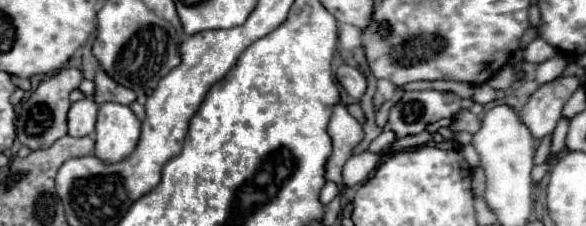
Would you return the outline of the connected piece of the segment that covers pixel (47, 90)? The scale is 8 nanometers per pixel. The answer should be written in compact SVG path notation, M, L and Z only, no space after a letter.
M62 68L50 80L44 80L36 92L22 102L22 110L16 120L16 138L30 150L50 148L58 138L66 136L66 112L70 108L70 92L82 82L82 72L76 68Z

